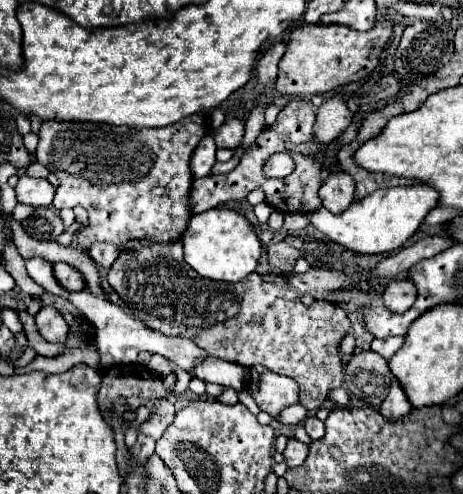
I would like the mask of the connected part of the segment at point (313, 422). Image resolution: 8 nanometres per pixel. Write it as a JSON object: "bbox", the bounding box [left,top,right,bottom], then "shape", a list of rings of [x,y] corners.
{"bbox":[303,414,325,440],"shape":[[[309,414],[309,418],[303,422],[307,434],[311,436],[311,440],[319,440],[323,434],[325,434],[325,424],[315,416],[315,414]]]}

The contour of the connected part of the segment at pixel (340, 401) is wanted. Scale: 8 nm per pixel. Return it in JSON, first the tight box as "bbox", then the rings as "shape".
{"bbox":[329,388,351,406],"shape":[[[337,388],[329,392],[329,400],[333,400],[337,406],[349,406],[351,404],[351,396],[345,388]]]}

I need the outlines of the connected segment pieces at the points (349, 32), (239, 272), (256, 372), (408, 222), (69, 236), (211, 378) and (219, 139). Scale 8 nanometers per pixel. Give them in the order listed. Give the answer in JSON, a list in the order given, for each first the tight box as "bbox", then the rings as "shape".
[{"bbox":[275,20,393,100],"shape":[[[377,20],[377,26],[369,32],[357,32],[349,26],[303,26],[291,32],[287,52],[279,62],[279,76],[275,90],[285,96],[299,96],[307,100],[309,96],[325,94],[349,82],[367,78],[379,64],[379,56],[387,46],[393,32],[389,20]]]},{"bbox":[183,208,261,282],"shape":[[[211,208],[195,214],[189,222],[189,234],[183,238],[185,262],[203,278],[219,282],[239,282],[255,272],[261,256],[261,242],[249,228],[249,220],[229,208]]]},{"bbox":[247,366,299,420],"shape":[[[263,366],[251,368],[251,384],[247,386],[253,400],[261,410],[271,414],[275,420],[287,406],[299,402],[299,386],[289,376],[279,376]]]},{"bbox":[309,184,439,254],"shape":[[[425,184],[403,186],[403,188],[385,188],[377,190],[369,198],[351,204],[343,214],[331,214],[329,210],[321,208],[309,214],[311,224],[325,232],[333,242],[339,246],[357,252],[357,254],[383,254],[393,252],[405,244],[407,238],[415,234],[419,224],[423,222],[425,214],[437,206],[439,194]]]},{"bbox":[55,221,81,246],"shape":[[[75,221],[68,230],[63,232],[55,242],[62,246],[69,246],[74,238],[74,235],[80,230],[81,224],[78,221]]]},{"bbox":[195,358,249,390],"shape":[[[205,358],[199,366],[195,366],[195,378],[203,382],[215,382],[221,386],[233,386],[235,390],[245,388],[249,382],[247,368],[219,358]]]},{"bbox":[215,118,243,148],"shape":[[[229,118],[225,120],[223,126],[219,126],[215,130],[215,144],[219,148],[237,148],[243,136],[243,122],[237,118]]]}]

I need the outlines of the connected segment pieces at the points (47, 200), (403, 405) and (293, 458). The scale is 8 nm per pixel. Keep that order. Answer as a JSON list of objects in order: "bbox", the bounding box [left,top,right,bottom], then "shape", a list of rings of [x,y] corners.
[{"bbox":[15,174,55,208],"shape":[[[27,174],[19,178],[15,192],[17,192],[17,202],[31,204],[35,208],[51,206],[55,196],[55,188],[49,184],[47,178],[29,178]]]},{"bbox":[379,378,413,420],"shape":[[[393,378],[391,388],[389,388],[389,396],[383,400],[383,404],[381,404],[381,410],[379,410],[379,412],[381,412],[385,418],[397,420],[397,418],[401,418],[401,416],[409,414],[409,410],[411,410],[411,408],[413,408],[413,406],[411,406],[411,402],[409,402],[409,398],[407,398],[407,394],[405,394],[403,386],[399,384],[399,380],[397,380],[397,378]]]},{"bbox":[283,438,309,466],"shape":[[[289,438],[287,448],[285,448],[285,452],[283,452],[285,462],[287,462],[289,466],[301,466],[301,464],[305,462],[307,454],[309,454],[309,446],[307,446],[307,444],[303,444],[303,442],[295,440],[295,438]]]}]

